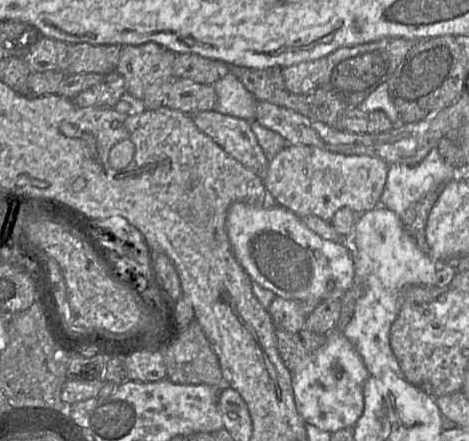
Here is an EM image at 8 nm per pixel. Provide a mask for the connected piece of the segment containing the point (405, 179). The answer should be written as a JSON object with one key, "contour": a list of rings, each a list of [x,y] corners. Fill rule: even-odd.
{"contour":[[[436,148],[415,166],[390,164],[379,205],[400,216],[428,192],[450,182],[453,173]]]}

